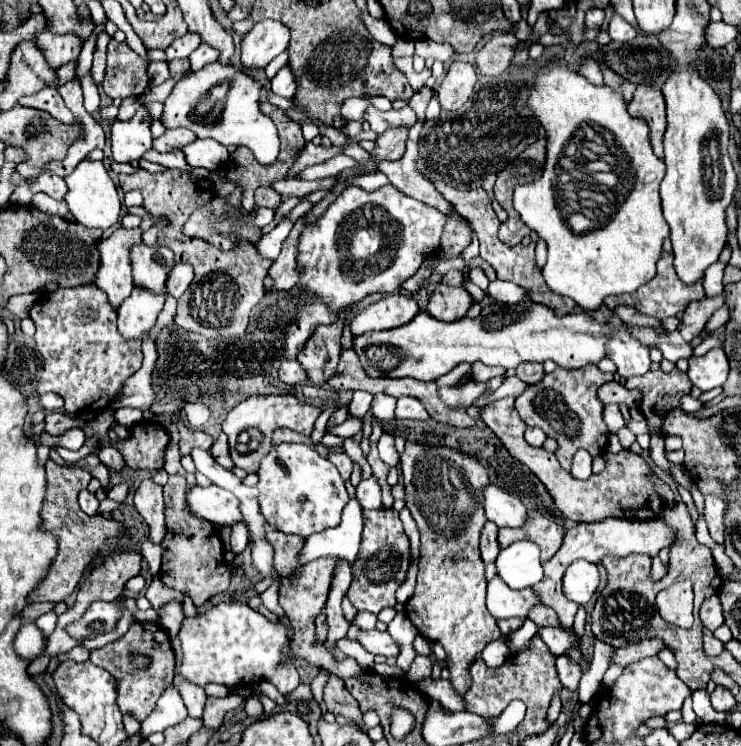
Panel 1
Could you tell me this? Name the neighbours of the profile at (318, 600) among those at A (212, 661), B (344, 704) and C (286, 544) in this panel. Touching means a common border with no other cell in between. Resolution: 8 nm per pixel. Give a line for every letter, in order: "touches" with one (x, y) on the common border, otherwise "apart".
A: touches (290, 644)
B: touches (337, 675)
C: touches (292, 573)

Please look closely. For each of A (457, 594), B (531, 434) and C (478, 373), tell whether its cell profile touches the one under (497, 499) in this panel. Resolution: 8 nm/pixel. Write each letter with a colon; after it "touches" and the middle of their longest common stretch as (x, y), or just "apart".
A: touches (482, 501)
B: apart
C: apart

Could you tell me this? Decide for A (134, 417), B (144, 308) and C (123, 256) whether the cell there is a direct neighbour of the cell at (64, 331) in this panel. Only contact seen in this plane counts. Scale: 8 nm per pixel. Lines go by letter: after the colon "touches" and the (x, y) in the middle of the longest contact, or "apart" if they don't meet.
A: touches (134, 408)
B: touches (120, 333)
C: touches (107, 297)

